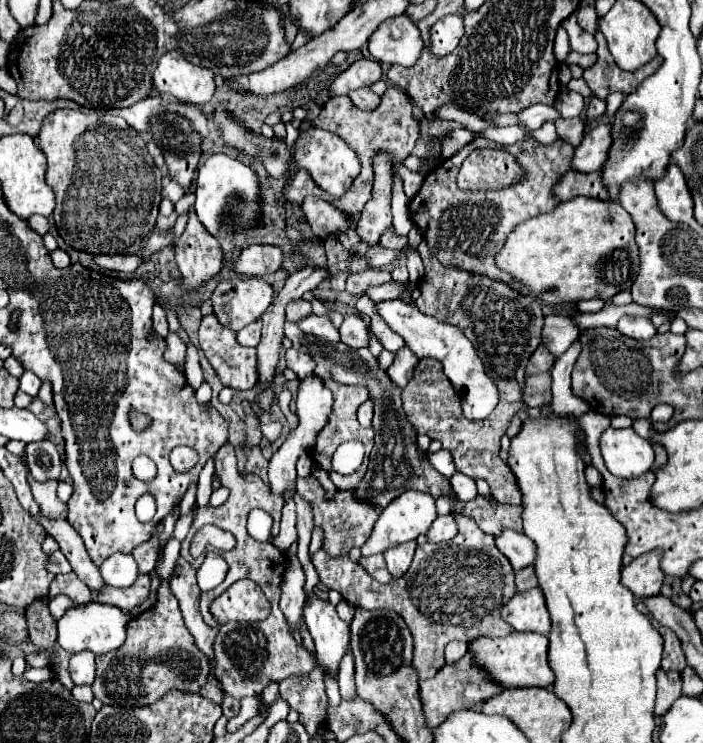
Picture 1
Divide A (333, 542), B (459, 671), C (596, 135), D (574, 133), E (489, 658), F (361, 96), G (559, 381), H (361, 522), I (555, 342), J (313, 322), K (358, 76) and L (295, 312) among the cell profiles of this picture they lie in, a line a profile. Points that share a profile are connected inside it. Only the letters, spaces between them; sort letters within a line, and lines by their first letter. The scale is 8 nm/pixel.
A H
B
C
D
E
F
G
I
J
K
L

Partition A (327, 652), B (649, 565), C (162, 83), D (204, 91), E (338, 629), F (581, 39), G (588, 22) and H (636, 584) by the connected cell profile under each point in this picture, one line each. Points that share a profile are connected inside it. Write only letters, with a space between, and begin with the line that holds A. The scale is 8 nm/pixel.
A E
B H
C D
F
G

